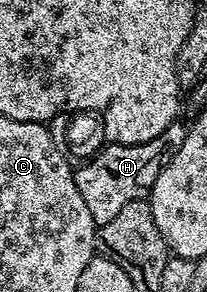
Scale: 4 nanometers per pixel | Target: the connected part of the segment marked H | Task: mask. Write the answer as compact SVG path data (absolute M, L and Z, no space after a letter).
M175 121L156 137L147 143L124 145L112 143L102 148L93 159L87 159L74 172L76 189L80 189L80 197L84 197L84 205L88 205L88 213L92 213L95 225L112 221L128 201L146 199L149 196L156 177L164 169L164 165L184 145L188 127L182 121Z

